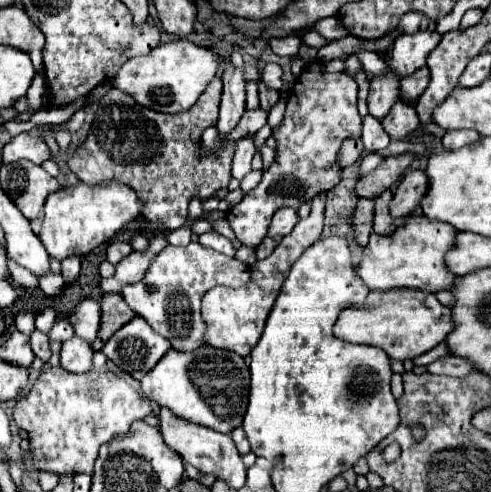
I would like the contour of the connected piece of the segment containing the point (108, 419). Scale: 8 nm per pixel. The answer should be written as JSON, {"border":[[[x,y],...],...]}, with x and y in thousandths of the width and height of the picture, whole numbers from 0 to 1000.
{"border":[[[90,748],[61,801],[33,825],[49,825],[49,862],[61,862],[61,919],[49,923],[49,943],[110,963],[187,963],[200,911],[236,886],[257,886],[273,854],[310,837],[301,813],[216,748],[196,772],[130,748]]]}

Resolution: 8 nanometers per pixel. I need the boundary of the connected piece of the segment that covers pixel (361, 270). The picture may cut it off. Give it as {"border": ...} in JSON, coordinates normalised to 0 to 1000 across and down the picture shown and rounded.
{"border":[[[839,439],[827,459],[815,459],[798,480],[754,480],[741,504],[741,524],[725,541],[733,565],[762,593],[782,593],[798,585],[847,585],[864,593],[916,589],[929,557],[908,541],[904,524],[925,500],[929,467],[916,455],[872,447],[868,439]]]}

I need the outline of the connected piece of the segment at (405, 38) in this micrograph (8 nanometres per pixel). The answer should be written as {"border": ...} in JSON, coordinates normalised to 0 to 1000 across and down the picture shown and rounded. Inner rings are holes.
{"border":[[[864,61],[864,65],[851,65],[847,73],[819,69],[815,77],[807,77],[807,85],[798,93],[794,134],[815,154],[839,150],[843,142],[868,134],[872,110],[892,93],[896,81],[900,81],[900,69],[888,61],[880,61],[880,65]]]}

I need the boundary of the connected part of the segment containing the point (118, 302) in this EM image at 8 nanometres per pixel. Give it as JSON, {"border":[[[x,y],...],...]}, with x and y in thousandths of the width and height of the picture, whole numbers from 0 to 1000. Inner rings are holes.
{"border":[[[212,598],[204,618],[208,618],[208,659],[200,687],[187,699],[191,711],[204,711],[236,671],[244,671],[253,659],[261,659],[261,650],[273,646],[273,634],[261,626],[261,618],[244,598]]]}

